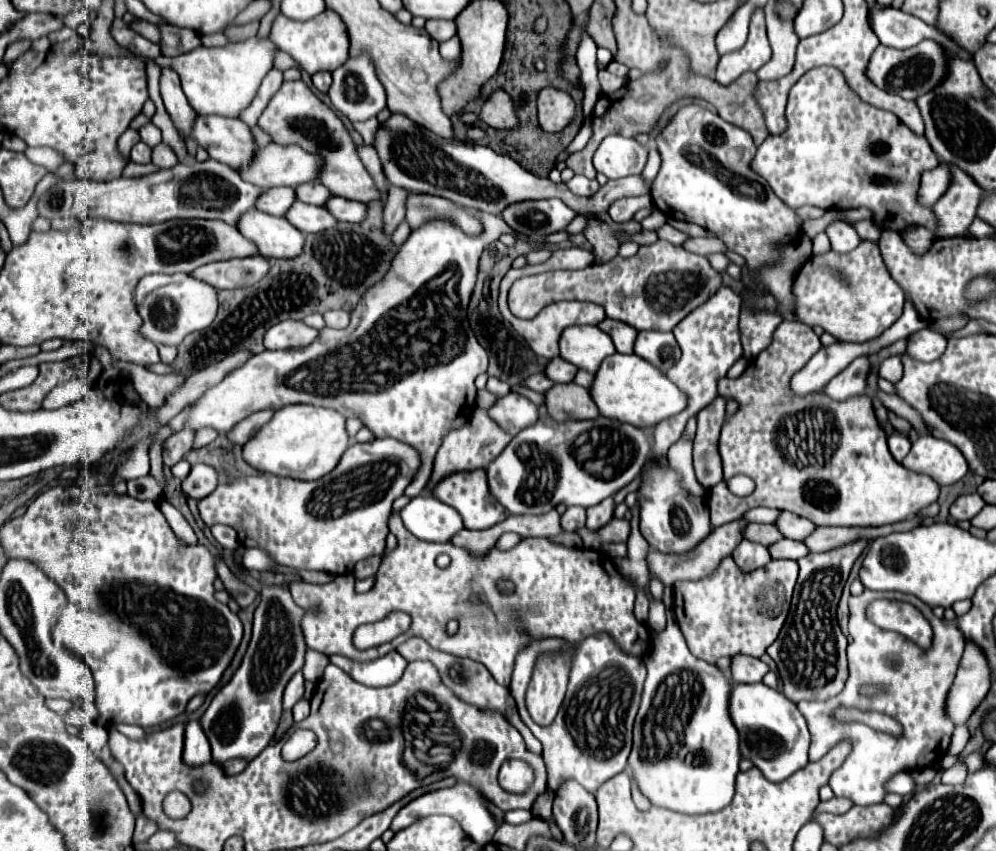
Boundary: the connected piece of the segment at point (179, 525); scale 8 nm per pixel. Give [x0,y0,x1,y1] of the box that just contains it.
[159,501,197,545]

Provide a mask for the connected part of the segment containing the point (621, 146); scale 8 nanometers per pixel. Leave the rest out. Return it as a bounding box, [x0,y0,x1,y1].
[593,135,647,179]

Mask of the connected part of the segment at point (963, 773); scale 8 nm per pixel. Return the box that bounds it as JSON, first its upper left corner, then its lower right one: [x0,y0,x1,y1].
[941,761,967,785]

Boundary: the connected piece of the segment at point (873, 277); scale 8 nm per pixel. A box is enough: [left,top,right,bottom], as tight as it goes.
[793,241,903,343]

